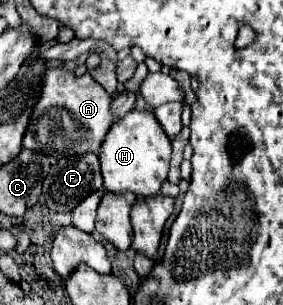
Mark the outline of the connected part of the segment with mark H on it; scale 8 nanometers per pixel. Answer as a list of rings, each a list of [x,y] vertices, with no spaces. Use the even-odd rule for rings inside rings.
[[[132,109],[132,113],[126,113],[108,129],[106,139],[100,147],[98,157],[102,165],[104,189],[114,193],[132,191],[140,197],[160,193],[160,187],[168,177],[170,153],[170,139],[166,137],[162,125],[156,121],[154,113]]]

